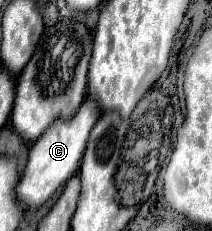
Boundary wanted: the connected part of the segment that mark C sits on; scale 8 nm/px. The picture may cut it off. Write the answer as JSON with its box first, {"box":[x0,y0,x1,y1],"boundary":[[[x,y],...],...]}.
{"box":[17,97,101,209],"boundary":[[[87,97],[85,103],[75,113],[75,117],[71,117],[67,121],[55,121],[45,131],[45,135],[41,135],[41,139],[37,139],[37,143],[29,151],[29,159],[27,159],[25,171],[21,175],[21,181],[17,183],[17,201],[23,207],[39,209],[71,175],[77,173],[87,139],[89,139],[89,131],[93,129],[99,115],[101,115],[101,111],[99,111],[97,103]]]}

